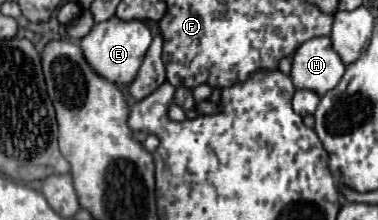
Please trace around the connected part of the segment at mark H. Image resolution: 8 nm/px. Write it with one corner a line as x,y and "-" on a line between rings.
318,36
306,40
296,50
290,78
296,88
306,88
324,96
340,82
344,68
346,66
340,60
340,56
334,52
330,38

